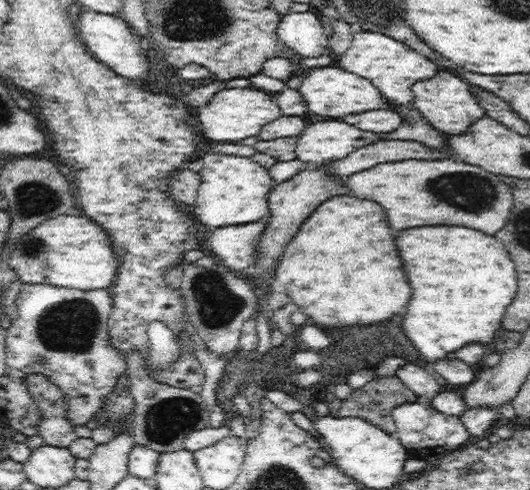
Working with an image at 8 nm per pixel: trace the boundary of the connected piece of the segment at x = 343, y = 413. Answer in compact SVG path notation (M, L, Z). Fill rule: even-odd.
M396 375L377 376L342 401L336 418L363 418L384 432L396 434L392 410L405 403L417 403L417 397Z

